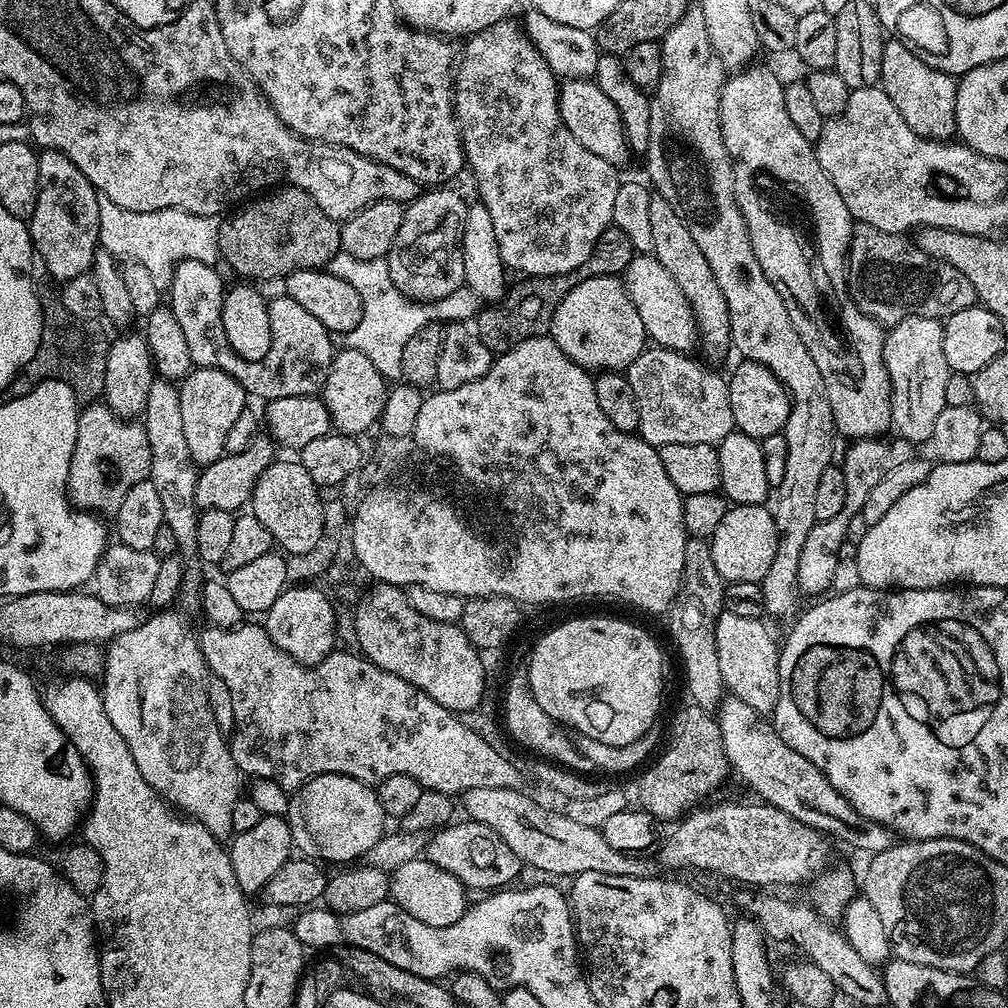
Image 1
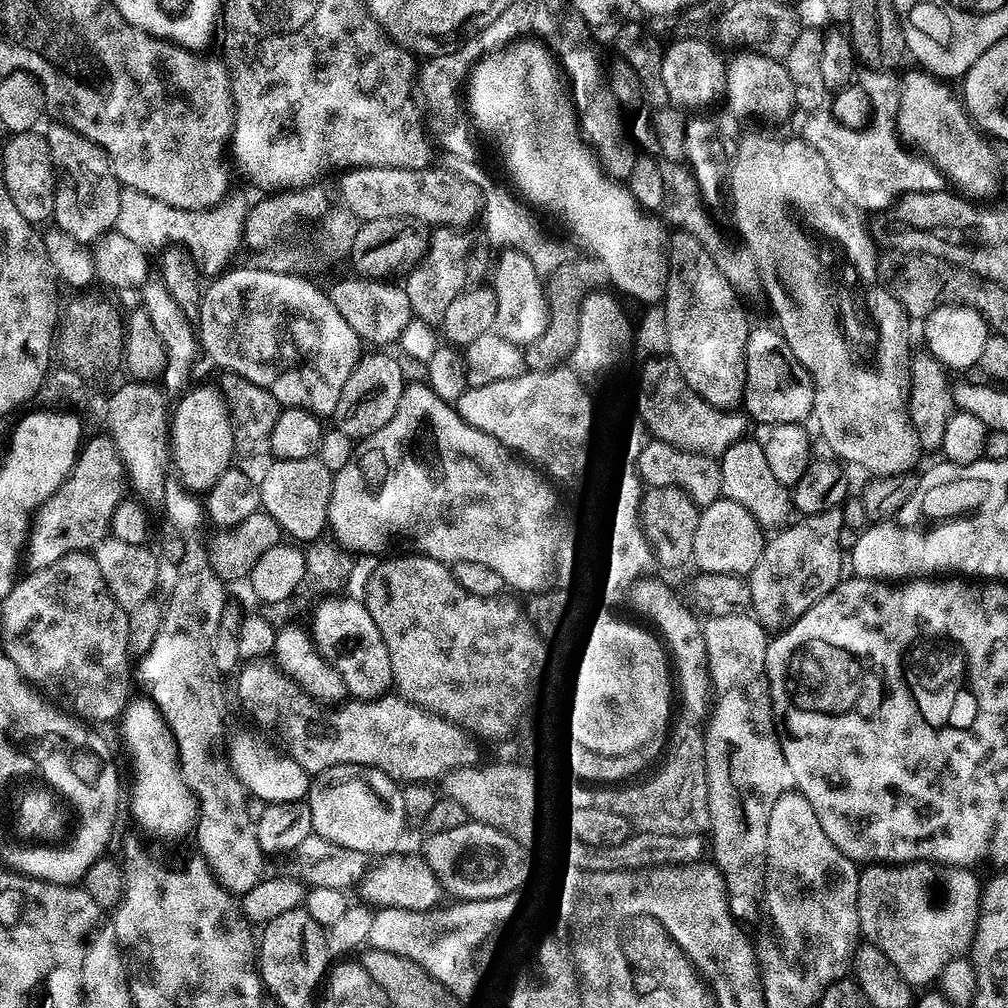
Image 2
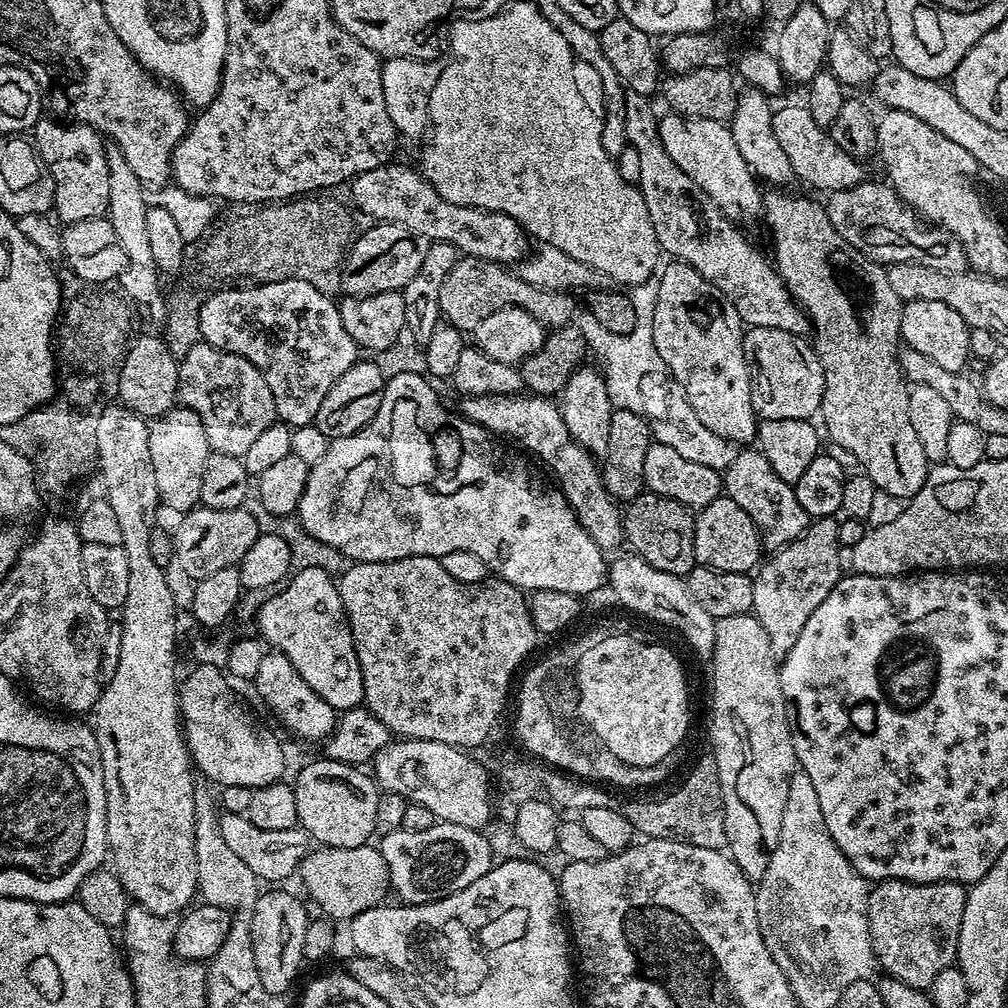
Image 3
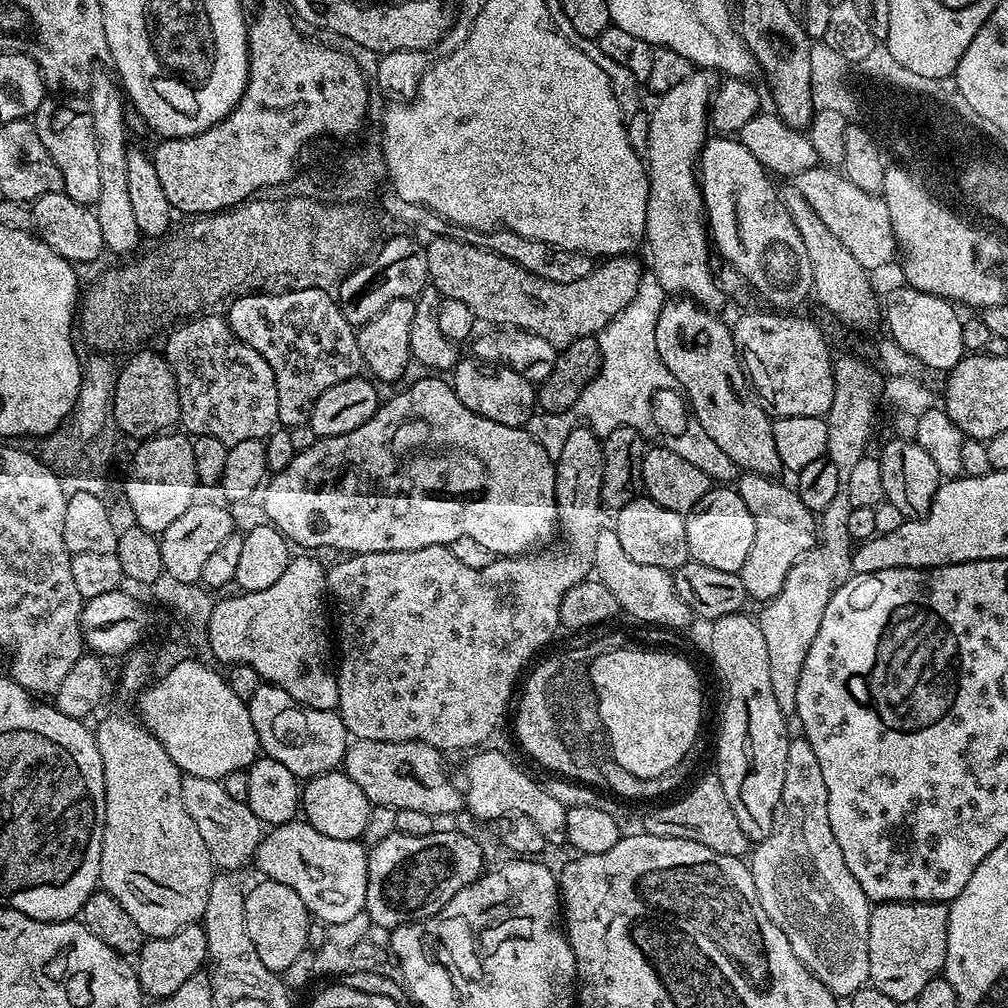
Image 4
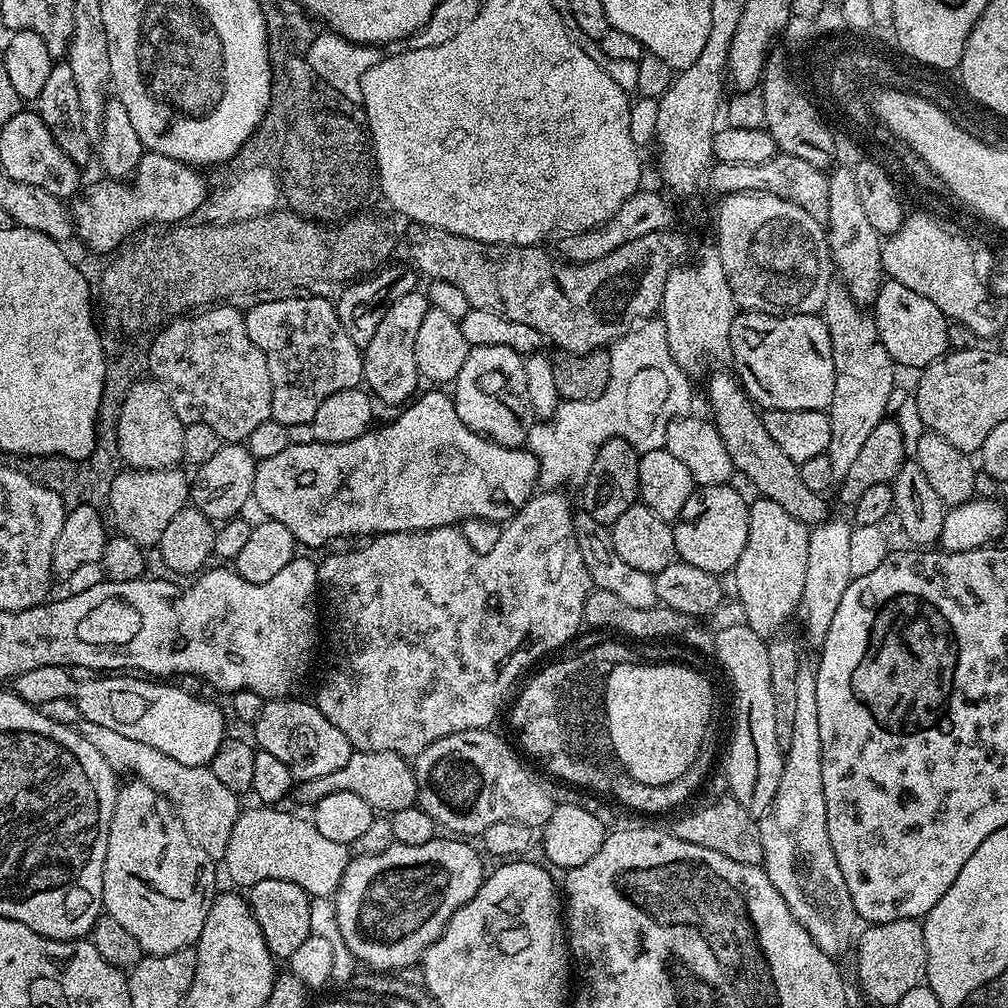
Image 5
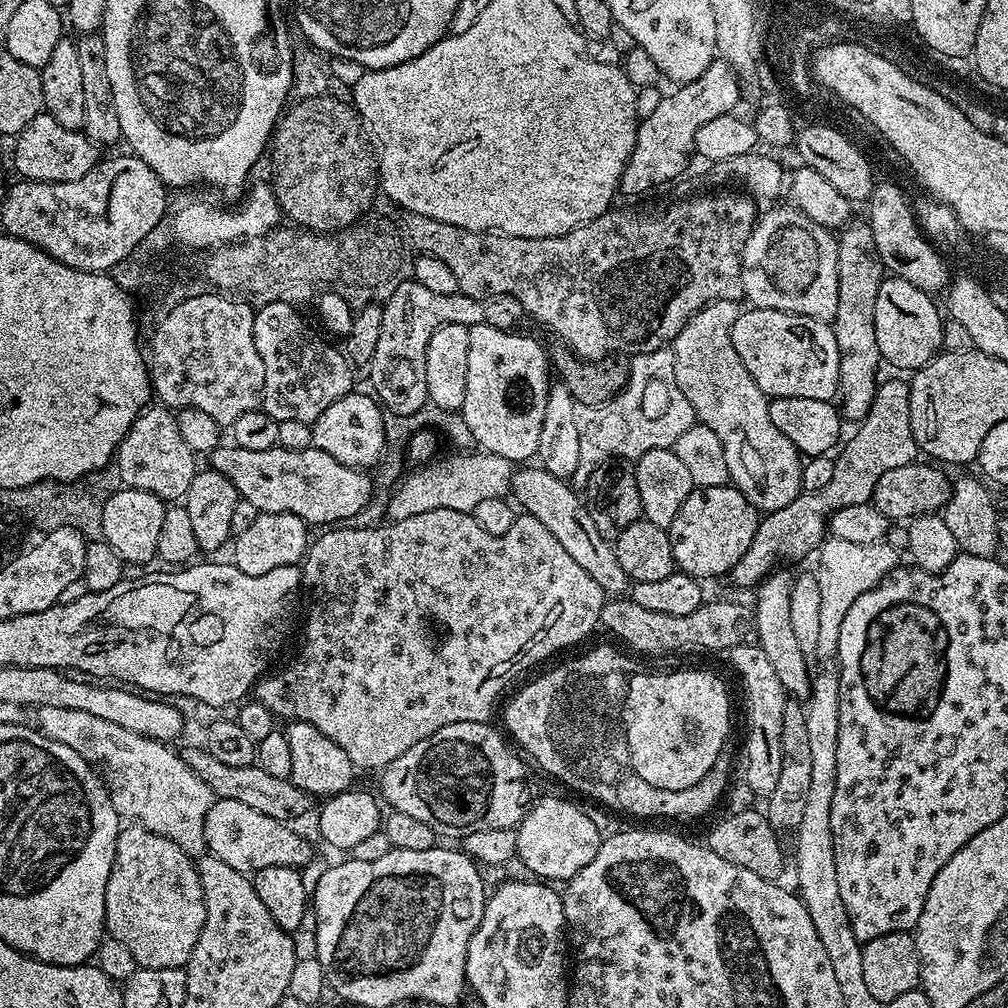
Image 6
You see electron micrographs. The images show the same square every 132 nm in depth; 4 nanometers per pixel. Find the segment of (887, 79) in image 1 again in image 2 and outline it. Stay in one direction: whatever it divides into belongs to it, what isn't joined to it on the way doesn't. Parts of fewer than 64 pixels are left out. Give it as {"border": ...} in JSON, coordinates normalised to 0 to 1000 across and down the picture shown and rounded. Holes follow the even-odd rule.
{"border":[[[916,69],[901,71],[893,79],[893,88],[889,91],[889,103],[887,102],[887,118],[890,132],[902,148],[908,149],[912,154],[921,159],[930,169],[936,173],[941,184],[949,183],[951,189],[960,196],[972,196],[968,194],[984,194],[992,187],[994,172],[990,151],[987,146],[979,143],[981,140],[970,130],[964,122],[964,116],[956,110],[953,96],[948,95],[939,87],[936,78],[930,77]]]}

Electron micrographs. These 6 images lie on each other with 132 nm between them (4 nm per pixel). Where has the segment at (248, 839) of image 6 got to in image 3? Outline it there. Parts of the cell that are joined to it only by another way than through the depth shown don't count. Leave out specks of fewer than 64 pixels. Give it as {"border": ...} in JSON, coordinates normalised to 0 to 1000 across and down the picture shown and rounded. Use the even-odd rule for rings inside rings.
{"border":[[[368,836],[354,841],[327,841],[317,839],[301,850],[296,857],[296,869],[302,876],[310,893],[318,901],[322,910],[330,914],[352,914],[361,904],[374,900],[381,888],[386,888],[385,860],[379,851],[376,840]]]}

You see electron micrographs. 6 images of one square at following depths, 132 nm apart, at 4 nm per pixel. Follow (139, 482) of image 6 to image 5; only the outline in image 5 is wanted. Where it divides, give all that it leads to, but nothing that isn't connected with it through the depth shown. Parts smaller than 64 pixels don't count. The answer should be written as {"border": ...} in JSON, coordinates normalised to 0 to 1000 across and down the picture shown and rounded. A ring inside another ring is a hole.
{"border":[[[142,375],[131,383],[120,401],[116,417],[115,438],[119,455],[128,465],[161,466],[174,464],[183,456],[181,435],[185,422],[177,415],[169,395],[157,378]]]}

